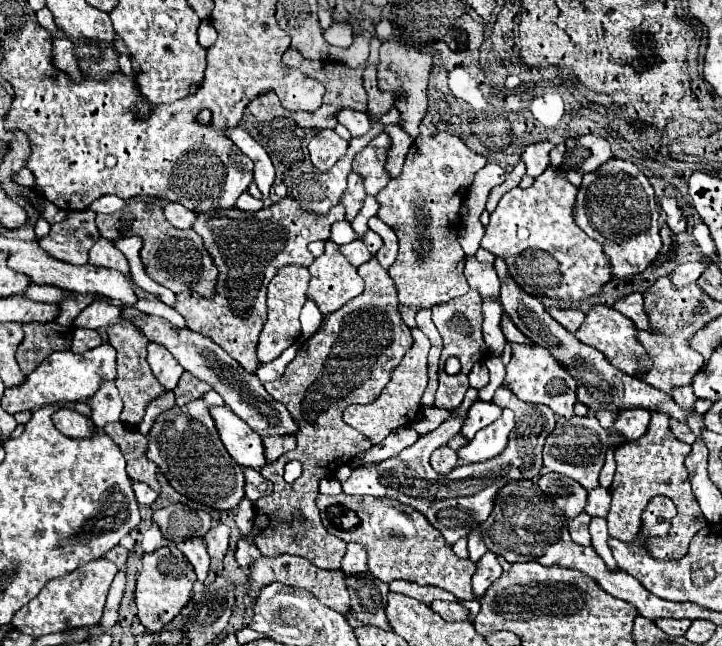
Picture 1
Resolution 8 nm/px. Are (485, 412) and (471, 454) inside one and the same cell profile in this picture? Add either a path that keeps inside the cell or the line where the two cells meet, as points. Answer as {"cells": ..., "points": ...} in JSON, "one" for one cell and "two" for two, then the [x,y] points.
{"cells":"two","points":[[470,441],[474,439],[480,429],[488,427],[490,423],[494,423],[500,417],[503,410]]}

